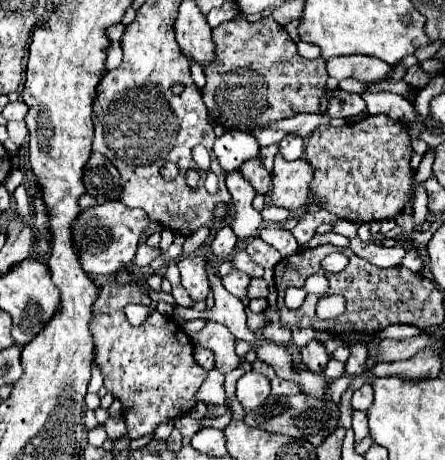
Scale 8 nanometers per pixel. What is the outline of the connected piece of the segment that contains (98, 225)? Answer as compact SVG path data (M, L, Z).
M119 200L85 208L73 222L73 240L81 256L81 266L87 274L117 274L125 268L139 248L141 236L149 226L149 216L141 208L129 208Z

